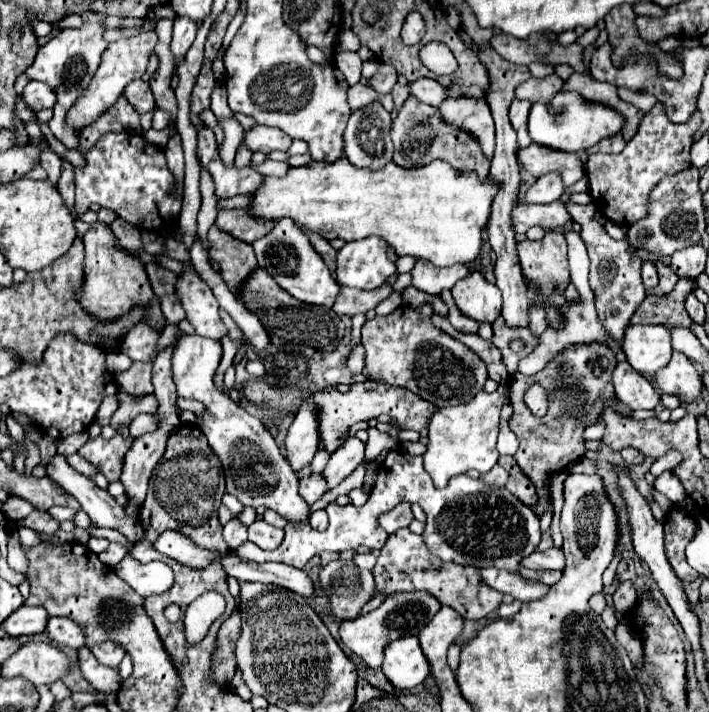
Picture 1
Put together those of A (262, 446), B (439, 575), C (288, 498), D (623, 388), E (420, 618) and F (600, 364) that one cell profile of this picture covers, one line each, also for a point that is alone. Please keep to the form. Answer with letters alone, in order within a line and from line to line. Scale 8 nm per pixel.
A C
B
D
E
F

